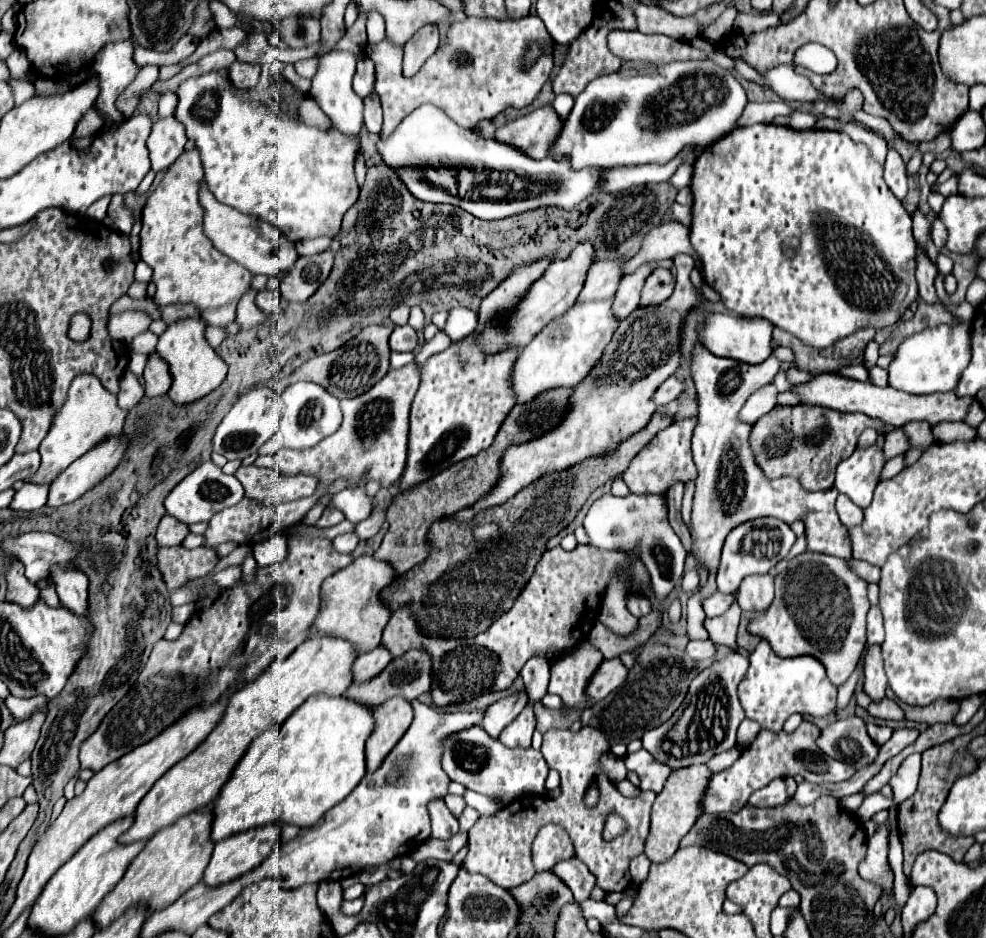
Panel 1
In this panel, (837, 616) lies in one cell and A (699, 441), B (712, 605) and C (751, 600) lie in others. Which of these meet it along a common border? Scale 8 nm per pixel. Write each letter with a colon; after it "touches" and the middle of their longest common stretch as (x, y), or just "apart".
A: touches (826, 554)
B: apart
C: touches (772, 600)

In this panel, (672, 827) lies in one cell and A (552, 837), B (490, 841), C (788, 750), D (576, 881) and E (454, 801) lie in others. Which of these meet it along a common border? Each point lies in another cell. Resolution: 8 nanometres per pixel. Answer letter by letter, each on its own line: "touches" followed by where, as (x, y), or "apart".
A: apart
B: touches (649, 822)
C: touches (703, 793)
D: apart
E: apart

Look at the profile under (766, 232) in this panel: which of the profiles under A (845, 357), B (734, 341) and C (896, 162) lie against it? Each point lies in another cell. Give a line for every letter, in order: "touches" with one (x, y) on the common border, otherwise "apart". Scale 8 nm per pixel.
A: touches (825, 347)
B: touches (753, 317)
C: touches (888, 186)

